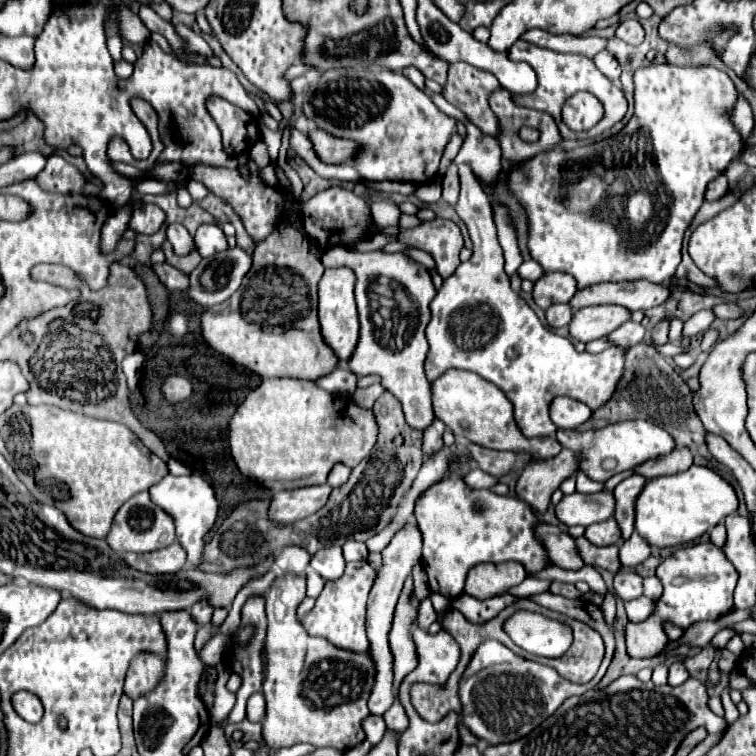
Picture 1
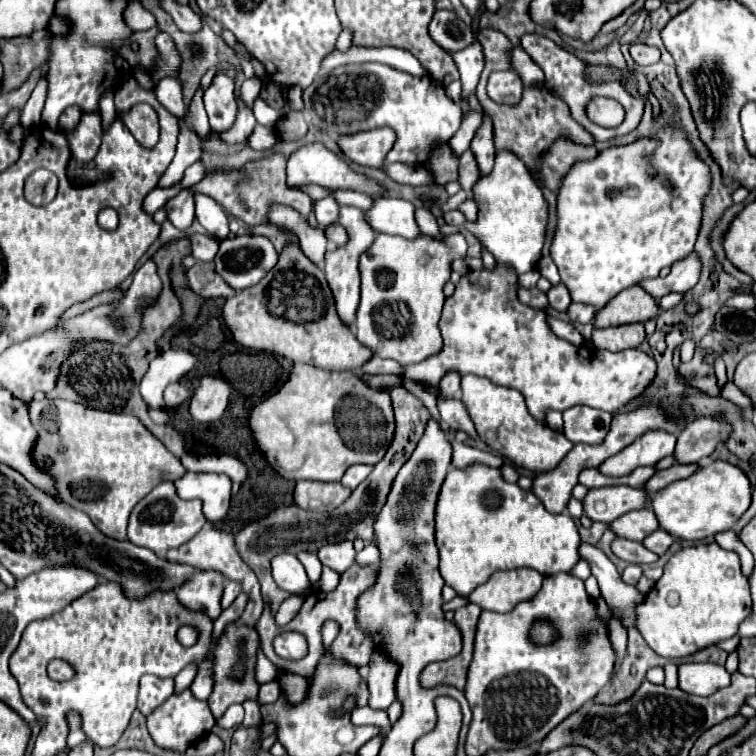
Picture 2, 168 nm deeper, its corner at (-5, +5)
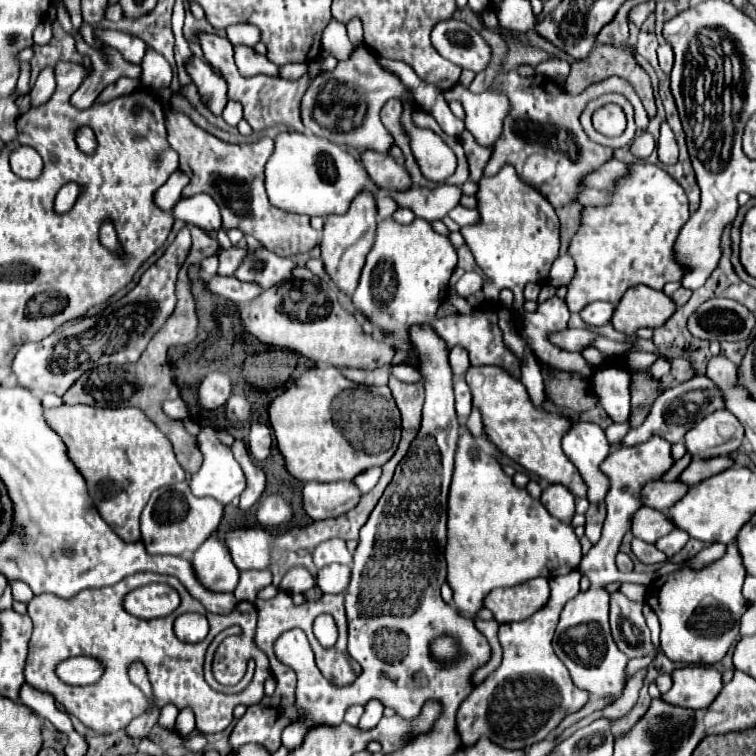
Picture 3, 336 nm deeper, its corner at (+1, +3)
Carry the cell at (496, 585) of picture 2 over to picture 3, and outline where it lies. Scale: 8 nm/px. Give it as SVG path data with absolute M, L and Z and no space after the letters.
M536 577L518 587L494 589L490 597L486 597L484 605L494 613L498 623L510 623L532 617L538 609L542 609L542 605L546 605L548 597L550 597L548 579Z

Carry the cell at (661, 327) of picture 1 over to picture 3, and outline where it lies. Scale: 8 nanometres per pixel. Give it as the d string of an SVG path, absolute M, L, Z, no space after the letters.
M612 423L612 425L608 425L608 427L604 429L604 435L606 435L606 439L608 439L610 449L618 449L618 447L622 447L622 437L628 433L628 429L630 429L628 423L624 423L624 425L620 425L620 423Z

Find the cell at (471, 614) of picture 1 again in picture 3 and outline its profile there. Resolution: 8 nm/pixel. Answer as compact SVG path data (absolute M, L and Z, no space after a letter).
M572 571L550 579L550 599L538 613L526 621L500 625L498 637L504 649L502 665L474 687L456 715L456 729L464 745L474 745L480 737L490 737L506 749L528 749L532 743L546 739L566 715L586 705L588 693L574 687L568 669L552 649L558 617L566 601L578 595L580 577L578 571Z

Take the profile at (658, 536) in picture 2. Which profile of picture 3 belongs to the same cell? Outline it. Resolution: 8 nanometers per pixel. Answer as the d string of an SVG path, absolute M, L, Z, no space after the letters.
M674 529L672 533L668 533L666 537L662 537L656 547L660 551L664 551L668 557L674 557L678 551L682 551L682 547L688 543L690 535L688 533L682 533L682 529Z

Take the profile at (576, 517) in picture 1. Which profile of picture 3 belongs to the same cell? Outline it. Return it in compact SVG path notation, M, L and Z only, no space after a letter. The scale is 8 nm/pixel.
M650 481L646 483L646 487L642 489L642 503L652 507L652 509L670 509L670 505L678 503L686 493L688 493L688 485L682 481Z

